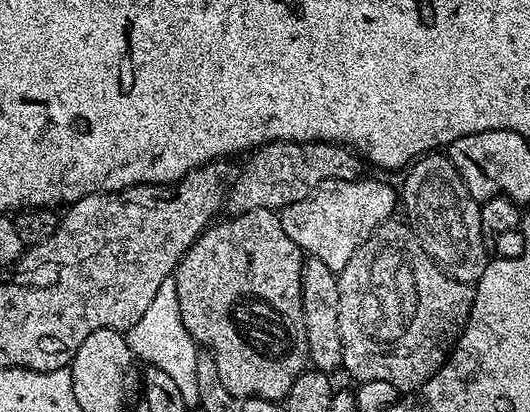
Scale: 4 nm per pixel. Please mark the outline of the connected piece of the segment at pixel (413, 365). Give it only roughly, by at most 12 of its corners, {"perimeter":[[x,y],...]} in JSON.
{"perimeter":[[389,218],[338,273],[343,371],[411,394],[475,287]]}

